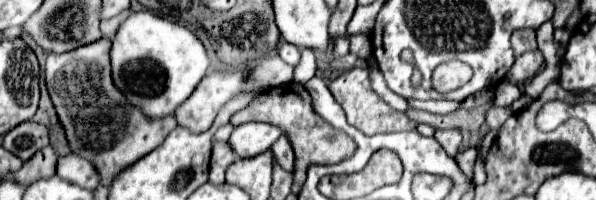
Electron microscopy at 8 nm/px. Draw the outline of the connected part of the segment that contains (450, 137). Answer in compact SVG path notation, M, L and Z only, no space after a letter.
M438 130L438 132L436 132L436 138L438 138L438 142L442 144L442 148L444 148L450 156L456 156L458 146L460 146L460 142L462 142L462 136L460 136L458 130Z

